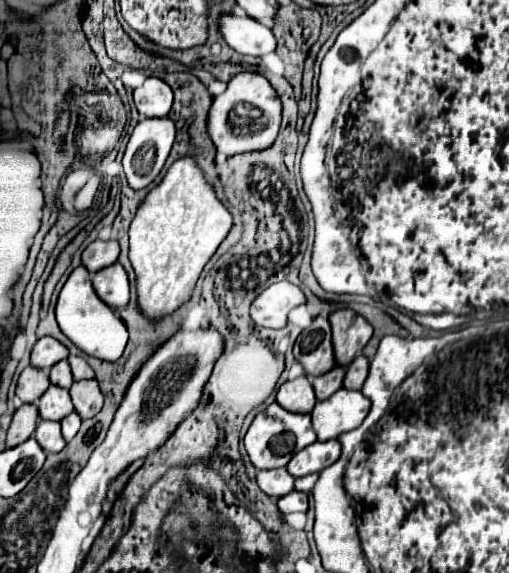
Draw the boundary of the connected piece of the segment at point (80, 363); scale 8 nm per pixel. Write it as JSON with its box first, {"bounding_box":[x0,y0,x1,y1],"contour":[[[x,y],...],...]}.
{"bounding_box":[68,356,94,380],"contour":[[[70,356],[68,358],[70,366],[72,366],[72,374],[74,374],[74,380],[82,380],[82,378],[94,378],[94,370],[86,364],[84,358],[80,356]]]}

